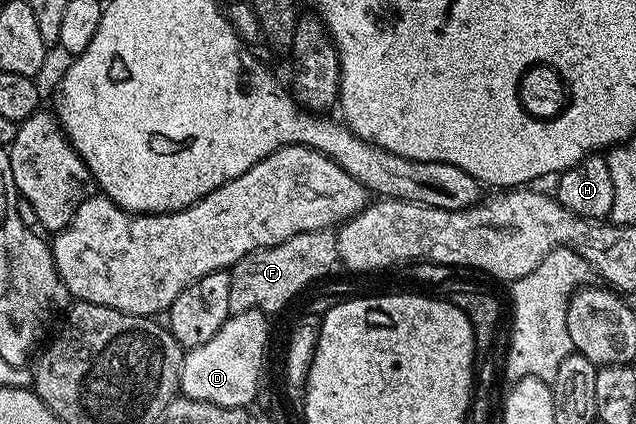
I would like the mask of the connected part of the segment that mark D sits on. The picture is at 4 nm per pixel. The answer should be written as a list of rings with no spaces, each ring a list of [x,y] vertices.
[[[262,311],[231,314],[206,345],[185,350],[180,366],[179,394],[185,399],[223,407],[247,408],[255,404],[256,393],[262,387],[260,374],[264,371],[264,354],[268,351],[268,319]]]

